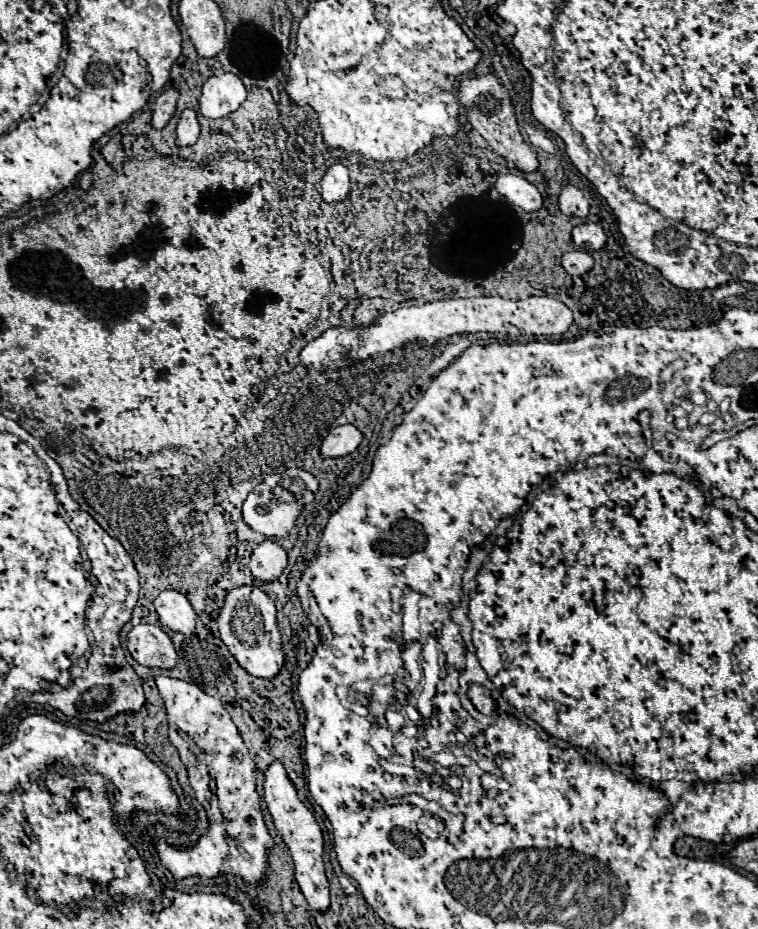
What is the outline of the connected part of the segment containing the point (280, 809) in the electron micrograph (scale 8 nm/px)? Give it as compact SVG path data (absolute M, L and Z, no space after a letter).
M272 762L264 772L264 802L268 806L268 812L272 814L274 826L278 828L284 844L290 848L290 854L294 858L296 866L296 882L306 896L308 904L314 910L328 910L330 906L330 892L328 892L328 878L324 874L324 862L322 862L322 850L324 850L324 838L322 830L314 818L314 814L302 804L302 800L296 794L296 788L292 780L288 778L288 772L282 762Z

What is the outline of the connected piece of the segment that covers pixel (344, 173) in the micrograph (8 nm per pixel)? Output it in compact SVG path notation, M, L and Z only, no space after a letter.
M336 162L320 178L320 194L326 202L338 202L338 200L344 200L348 196L348 192L350 192L348 168L344 164Z

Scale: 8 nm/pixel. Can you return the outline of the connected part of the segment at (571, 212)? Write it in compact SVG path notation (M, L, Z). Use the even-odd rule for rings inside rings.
M564 186L560 190L560 198L558 198L558 204L560 204L560 210L562 214L568 214L568 216L580 216L580 218L586 218L589 214L589 202L584 196L582 190L578 190L576 186Z

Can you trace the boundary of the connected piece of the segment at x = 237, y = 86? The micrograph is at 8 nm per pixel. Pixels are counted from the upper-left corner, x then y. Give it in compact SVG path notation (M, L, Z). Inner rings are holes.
M226 72L220 76L210 76L202 86L198 112L206 118L224 118L238 110L246 96L248 90L236 74Z

